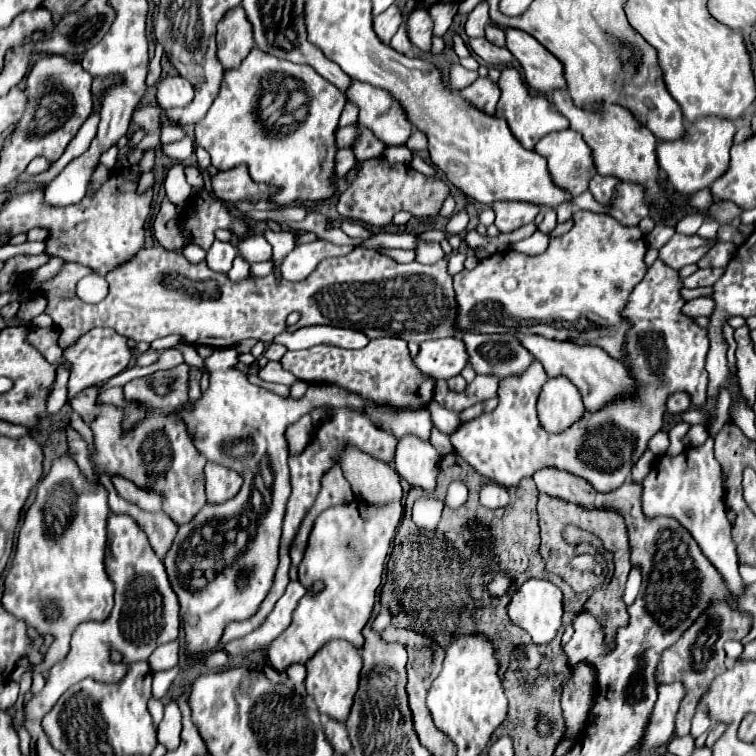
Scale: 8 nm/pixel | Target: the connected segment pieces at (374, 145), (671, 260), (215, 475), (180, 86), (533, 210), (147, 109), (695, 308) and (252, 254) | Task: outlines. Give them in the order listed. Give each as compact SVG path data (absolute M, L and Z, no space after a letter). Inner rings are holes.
M358 124L358 136L356 136L356 142L352 144L352 152L356 156L358 162L364 162L368 158L378 158L384 154L384 144L364 126Z
M674 234L670 242L660 248L660 258L674 270L680 270L688 264L698 264L698 260L710 250L710 240L700 238L698 234Z
M214 462L206 464L204 474L206 474L206 496L210 504L222 504L234 498L244 482L242 474Z
M166 76L158 84L156 100L158 100L158 106L164 110L188 106L192 102L192 98L194 98L192 84L188 80L184 80L182 76Z
M496 202L492 204L496 214L496 228L500 232L512 232L528 222L532 222L538 214L538 204L524 204L524 202Z
M144 106L138 108L134 118L134 124L140 124L140 128L146 132L144 140L136 146L140 150L150 148L150 146L158 146L160 144L160 130L162 130L162 110L158 106Z
M696 298L688 300L682 308L684 314L688 316L710 316L714 312L714 300L712 298Z
M252 234L248 238L244 238L238 246L238 254L248 262L248 264L256 264L256 262L266 262L272 258L272 246L266 242L264 236Z

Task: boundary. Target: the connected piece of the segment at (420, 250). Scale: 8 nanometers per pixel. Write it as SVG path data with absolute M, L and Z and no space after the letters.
M418 242L418 248L416 248L416 260L420 264L434 264L438 260L442 260L446 254L442 252L440 244L424 244L424 242Z

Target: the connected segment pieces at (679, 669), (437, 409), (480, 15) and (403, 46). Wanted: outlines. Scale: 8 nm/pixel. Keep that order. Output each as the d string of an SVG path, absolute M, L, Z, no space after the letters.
M714 604L708 612L704 612L704 616L700 616L700 620L696 620L696 624L692 624L688 628L688 632L684 632L684 636L672 644L670 648L666 648L662 652L660 664L656 668L656 684L670 684L670 682L682 682L686 688L686 696L680 704L680 710L676 714L676 734L674 736L686 736L690 734L690 720L694 716L694 710L700 702L700 696L704 692L704 688L720 674L726 672L724 670L724 644L728 640L742 640L746 636L750 628L750 618L740 614L740 612L732 612L726 604Z
M434 399L429 402L427 409L430 411L434 425L441 432L451 435L459 427L458 413L447 410Z
M480 2L470 14L468 14L468 20L466 20L466 36L484 36L484 28L486 24L490 22L488 18L488 4Z
M402 22L402 24L400 24L398 32L396 32L396 34L392 36L392 40L390 40L390 46L392 46L394 50L402 52L402 54L408 54L408 52L412 50L412 42L410 42L410 38L408 38L408 30L406 30L406 22Z

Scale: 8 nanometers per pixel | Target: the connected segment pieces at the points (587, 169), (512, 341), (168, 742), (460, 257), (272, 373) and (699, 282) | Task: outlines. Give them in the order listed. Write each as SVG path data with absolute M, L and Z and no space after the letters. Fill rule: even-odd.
M566 128L566 130L560 130L560 132L552 132L552 134L544 136L536 144L534 152L538 152L540 156L544 156L548 160L548 172L550 172L552 182L558 188L564 188L572 198L580 196L588 188L590 176L596 174L596 168L594 168L594 162L592 162L592 150L586 146L582 136L576 130L572 130L572 128Z
M468 334L462 336L462 340L476 374L488 374L502 380L520 376L534 362L534 356L526 352L512 334Z
M172 700L164 708L164 718L158 724L158 742L166 746L166 750L176 750L180 744L180 730L182 730L182 712L178 708L178 702Z
M454 252L454 254L450 254L450 260L448 260L448 274L450 276L454 276L454 274L458 274L462 268L464 268L464 254L458 254L458 252Z
M268 362L266 368L262 368L258 372L258 376L266 382L276 382L276 384L286 384L286 386L292 386L294 382L298 382L298 378L286 370L282 370L282 366L278 362Z
M712 268L712 270L698 270L692 276L684 280L686 288L698 288L698 286L712 286L720 276L724 274L724 268Z

